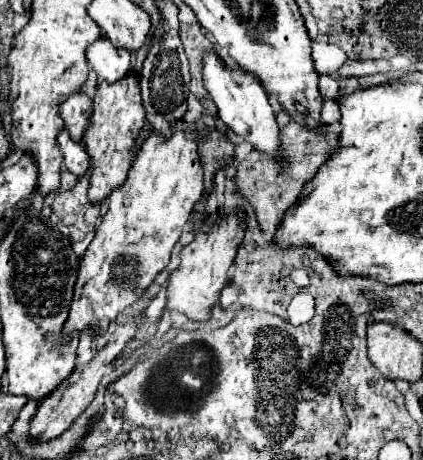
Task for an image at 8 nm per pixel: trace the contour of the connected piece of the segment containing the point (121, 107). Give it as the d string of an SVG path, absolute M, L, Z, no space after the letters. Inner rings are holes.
M135 74L127 78L107 84L101 82L97 86L97 94L93 98L93 116L91 126L83 136L85 150L91 158L91 182L89 182L89 200L101 204L113 190L123 186L127 180L127 170L131 166L131 150L137 132L145 122L145 110L141 104L139 80Z

